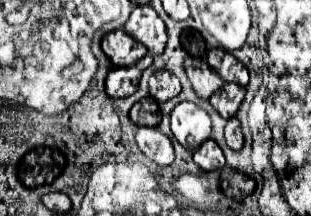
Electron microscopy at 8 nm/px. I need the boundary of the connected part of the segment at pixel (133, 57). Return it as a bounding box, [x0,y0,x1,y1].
[101,30,147,66]

